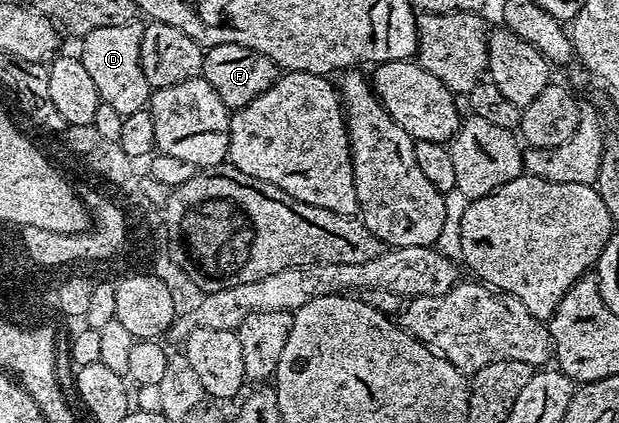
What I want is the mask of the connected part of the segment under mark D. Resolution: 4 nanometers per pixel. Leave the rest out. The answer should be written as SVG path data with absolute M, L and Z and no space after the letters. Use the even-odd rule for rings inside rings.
M135 19L120 23L120 27L96 27L96 31L81 38L80 56L84 67L96 83L96 91L103 105L120 111L122 117L132 115L150 104L152 92L148 79L144 79L144 67L140 67L140 39L144 28L143 22Z

